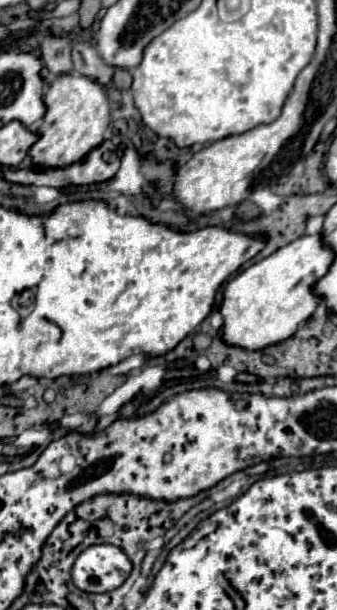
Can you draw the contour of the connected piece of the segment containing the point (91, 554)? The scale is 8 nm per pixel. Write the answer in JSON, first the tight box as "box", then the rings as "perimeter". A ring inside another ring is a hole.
{"box":[72,545,132,593],"perimeter":[[[90,545],[72,567],[72,581],[86,593],[106,593],[120,587],[132,571],[126,553],[116,545]]]}

